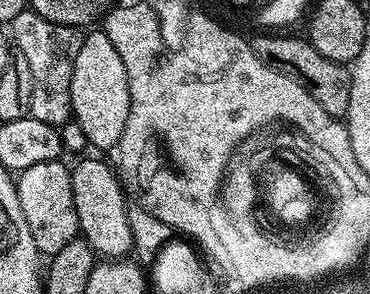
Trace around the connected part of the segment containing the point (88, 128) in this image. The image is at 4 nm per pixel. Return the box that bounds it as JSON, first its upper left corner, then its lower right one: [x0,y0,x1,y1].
[70,30,130,149]

